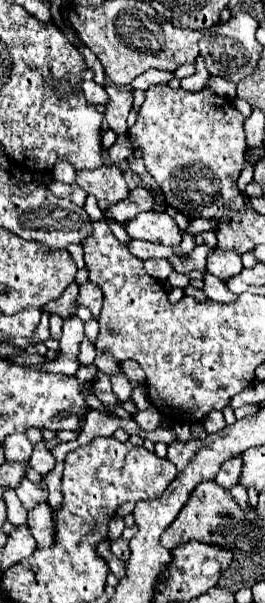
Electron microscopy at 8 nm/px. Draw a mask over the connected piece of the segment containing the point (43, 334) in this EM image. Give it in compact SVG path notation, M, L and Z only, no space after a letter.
M42 311L40 324L32 334L32 338L34 340L45 342L50 338L50 331L49 331L50 317L51 315L49 313Z

